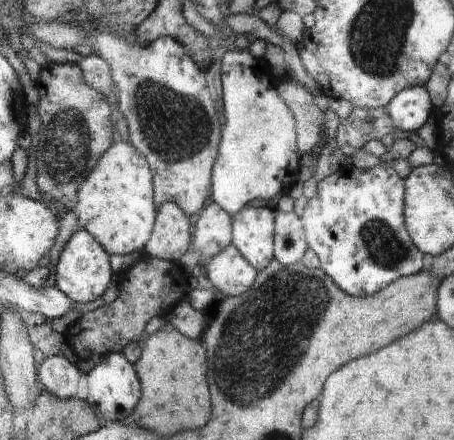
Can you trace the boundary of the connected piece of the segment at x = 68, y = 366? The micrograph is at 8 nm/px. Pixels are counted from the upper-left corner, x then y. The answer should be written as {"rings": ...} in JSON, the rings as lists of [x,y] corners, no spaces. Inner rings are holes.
{"rings":[[[63,355],[39,357],[42,367],[38,370],[41,388],[61,400],[76,398],[79,383],[84,380],[80,370]]]}

